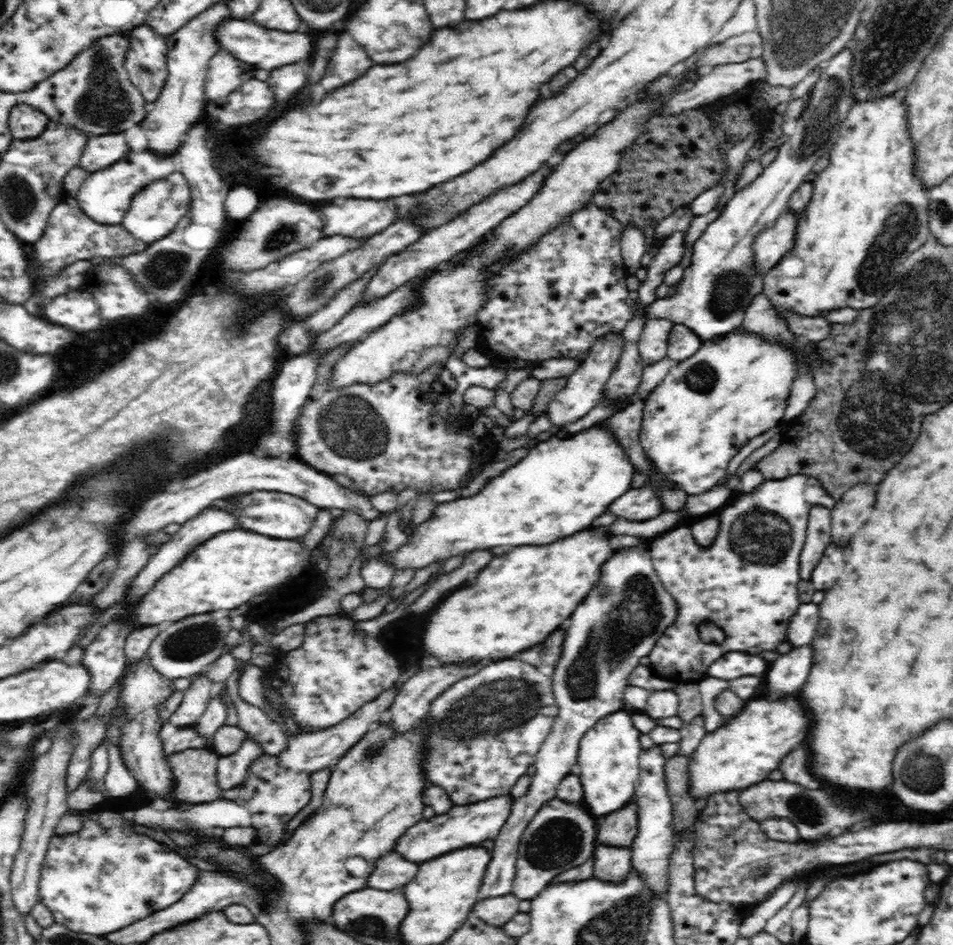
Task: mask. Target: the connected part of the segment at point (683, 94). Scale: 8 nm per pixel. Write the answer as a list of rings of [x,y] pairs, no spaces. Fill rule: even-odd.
[[[762,57],[749,58],[741,63],[718,65],[705,70],[704,76],[700,80],[696,80],[692,87],[687,87],[685,90],[674,94],[672,100],[668,102],[668,107],[664,110],[664,115],[677,115],[683,110],[702,107],[728,95],[733,95],[736,92],[742,91],[748,85],[762,81],[764,74],[766,74],[766,63],[762,61]]]

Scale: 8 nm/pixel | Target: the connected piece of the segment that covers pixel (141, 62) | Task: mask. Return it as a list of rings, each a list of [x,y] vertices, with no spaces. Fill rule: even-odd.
[[[148,25],[138,26],[128,33],[128,47],[125,54],[125,67],[131,83],[142,93],[146,103],[153,103],[167,79],[168,38],[156,34]]]

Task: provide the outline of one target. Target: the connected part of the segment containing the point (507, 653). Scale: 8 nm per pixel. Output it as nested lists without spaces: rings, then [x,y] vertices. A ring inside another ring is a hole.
[[[604,528],[604,532],[586,530],[586,532],[572,534],[572,536],[564,538],[562,542],[554,542],[554,544],[550,544],[550,546],[518,546],[516,550],[512,550],[512,554],[508,552],[508,554],[504,554],[504,556],[494,558],[494,560],[478,574],[478,578],[476,578],[476,582],[474,582],[472,586],[452,592],[452,594],[450,594],[448,598],[444,598],[444,602],[428,616],[428,628],[426,628],[426,632],[424,632],[424,650],[428,652],[428,656],[436,658],[438,664],[442,664],[442,667],[446,666],[446,664],[456,664],[456,666],[460,666],[462,662],[480,662],[480,660],[490,660],[490,658],[492,658],[492,660],[510,658],[510,656],[514,656],[514,654],[518,654],[518,652],[524,652],[524,650],[528,650],[528,648],[532,648],[532,646],[544,642],[546,636],[548,636],[550,632],[554,632],[554,630],[576,610],[578,603],[582,602],[583,598],[586,598],[586,592],[591,589],[601,573],[600,566],[603,565],[602,562],[606,562],[606,560],[610,559],[616,552],[614,546],[608,546],[608,542],[610,542],[612,538],[608,538],[606,532],[606,528]]]

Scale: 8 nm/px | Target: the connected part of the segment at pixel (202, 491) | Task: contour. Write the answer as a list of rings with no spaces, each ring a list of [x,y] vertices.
[[[239,454],[224,460],[212,470],[198,472],[196,476],[186,478],[184,486],[178,492],[170,494],[158,494],[156,498],[150,498],[138,514],[134,514],[134,522],[122,530],[122,542],[130,542],[138,534],[146,532],[156,532],[172,522],[184,524],[193,519],[199,512],[205,508],[212,507],[220,499],[226,499],[236,493],[251,493],[252,491],[278,491],[292,496],[299,496],[306,501],[314,503],[319,509],[340,508],[342,511],[352,510],[360,514],[367,521],[379,518],[378,511],[369,501],[364,493],[354,492],[349,488],[340,486],[333,478],[326,476],[326,473],[318,472],[306,464],[296,462],[292,458],[266,458],[265,456],[256,456],[255,454]]]

